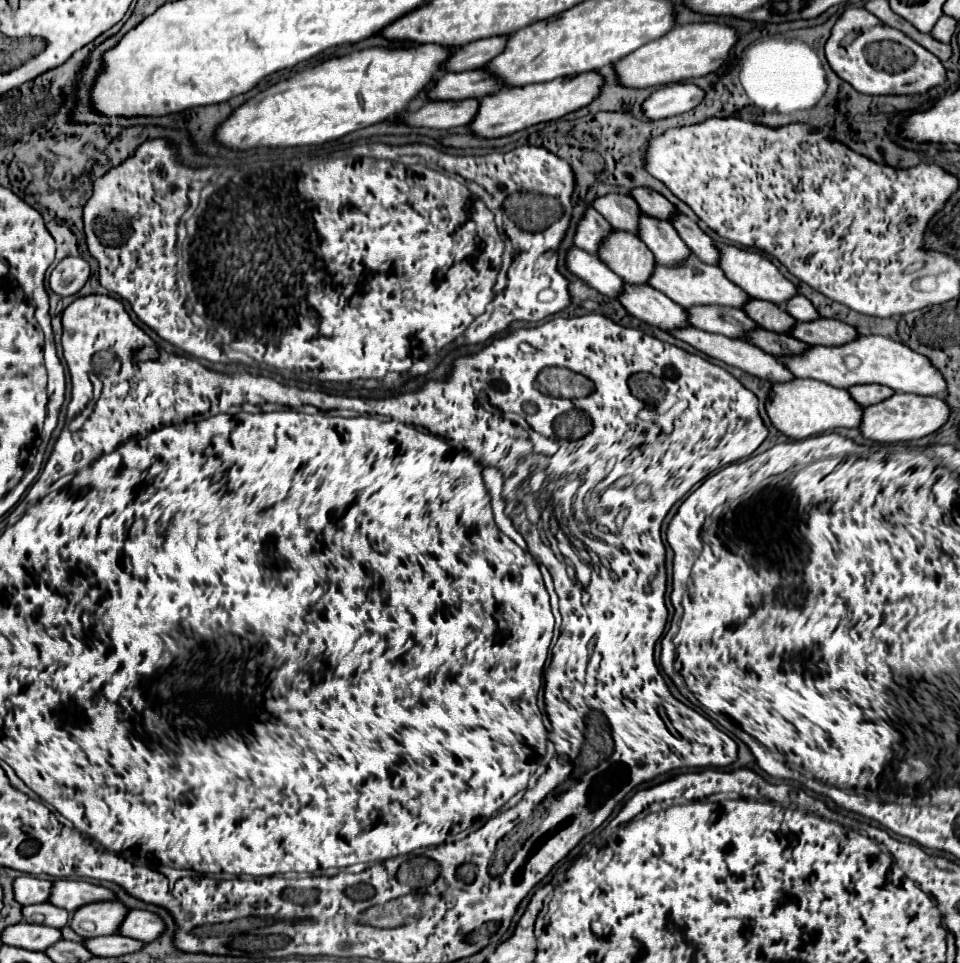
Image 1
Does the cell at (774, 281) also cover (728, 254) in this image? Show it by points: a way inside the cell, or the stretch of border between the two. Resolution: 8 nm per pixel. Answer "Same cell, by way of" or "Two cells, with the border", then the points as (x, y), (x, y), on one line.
Same cell, by way of (745, 272)

